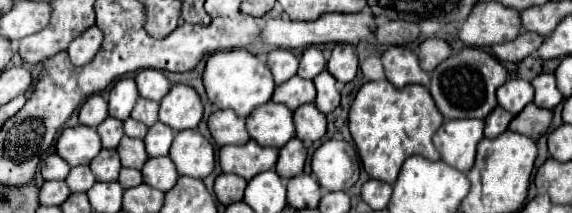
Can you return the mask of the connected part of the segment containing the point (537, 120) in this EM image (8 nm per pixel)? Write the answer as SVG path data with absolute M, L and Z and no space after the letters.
M529 103L519 115L515 115L509 123L509 131L521 133L521 135L529 135L531 139L539 139L541 135L547 133L549 125L551 125L551 117L553 113L549 109L541 109L533 103Z

